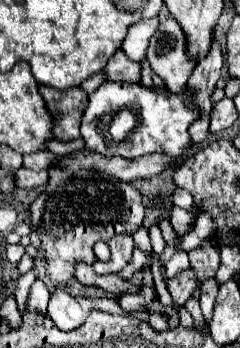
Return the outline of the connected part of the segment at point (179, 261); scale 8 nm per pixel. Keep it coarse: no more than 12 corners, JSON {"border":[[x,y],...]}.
{"border":[[186,252],[174,254],[166,264],[166,278],[190,270]]}

